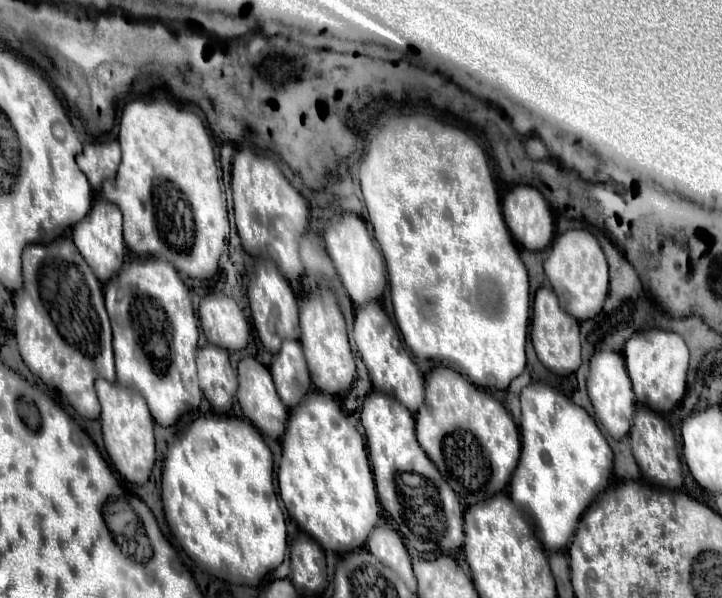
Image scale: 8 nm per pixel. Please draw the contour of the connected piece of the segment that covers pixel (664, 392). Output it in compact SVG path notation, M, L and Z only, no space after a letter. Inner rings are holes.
M658 328L646 330L630 338L622 354L624 354L628 376L634 386L636 400L642 406L658 414L664 414L682 402L686 392L686 374L688 374L688 346L678 334Z

